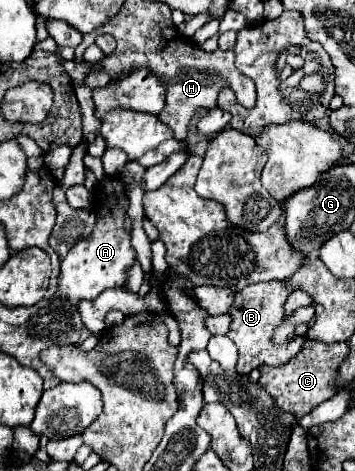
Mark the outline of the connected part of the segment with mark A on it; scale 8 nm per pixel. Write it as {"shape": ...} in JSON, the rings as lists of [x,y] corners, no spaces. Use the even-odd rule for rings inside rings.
{"shape":[[[105,175],[105,179],[93,191],[93,211],[97,215],[93,231],[87,237],[83,237],[61,261],[59,291],[63,291],[69,297],[69,301],[73,301],[73,305],[77,305],[81,299],[95,299],[105,289],[125,285],[127,269],[137,261],[137,253],[125,231],[127,207],[129,197],[125,195],[123,179]]]}

